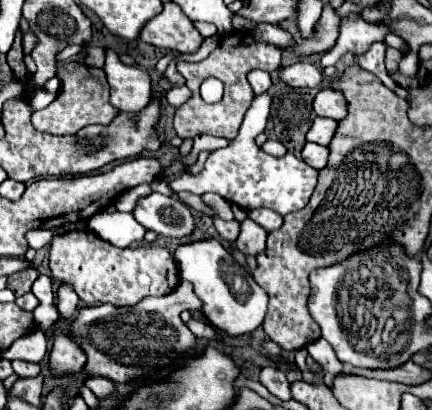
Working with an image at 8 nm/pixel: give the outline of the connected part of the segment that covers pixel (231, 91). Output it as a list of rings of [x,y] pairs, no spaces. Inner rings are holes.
[[[232,33],[222,37],[218,49],[214,49],[204,61],[200,63],[188,63],[188,61],[178,61],[176,67],[182,73],[182,77],[186,79],[186,87],[192,91],[192,97],[176,109],[176,117],[174,117],[174,129],[178,133],[178,137],[182,139],[192,139],[196,135],[216,135],[216,137],[226,137],[226,139],[234,139],[238,135],[242,117],[246,113],[246,109],[250,107],[250,103],[254,101],[254,91],[250,87],[250,83],[246,81],[248,71],[253,69],[262,69],[269,73],[280,67],[282,49],[274,47],[274,45],[266,45],[266,43],[254,43],[254,39],[250,39],[246,33]],[[208,77],[216,77],[224,83],[224,97],[214,103],[208,105],[202,101],[198,89],[200,83]]]

